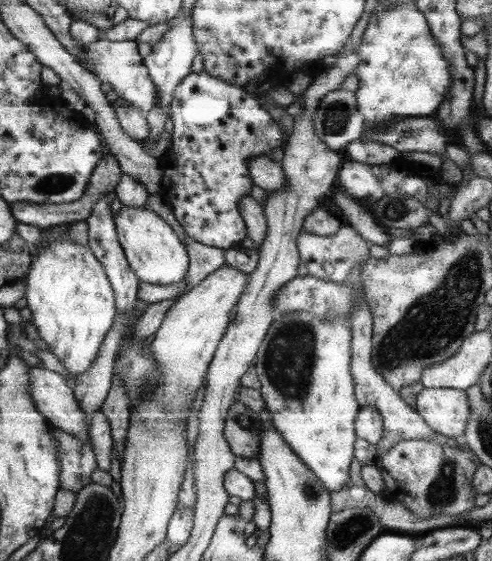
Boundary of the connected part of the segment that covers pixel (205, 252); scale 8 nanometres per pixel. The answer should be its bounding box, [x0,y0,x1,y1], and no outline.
[184,235,226,295]

